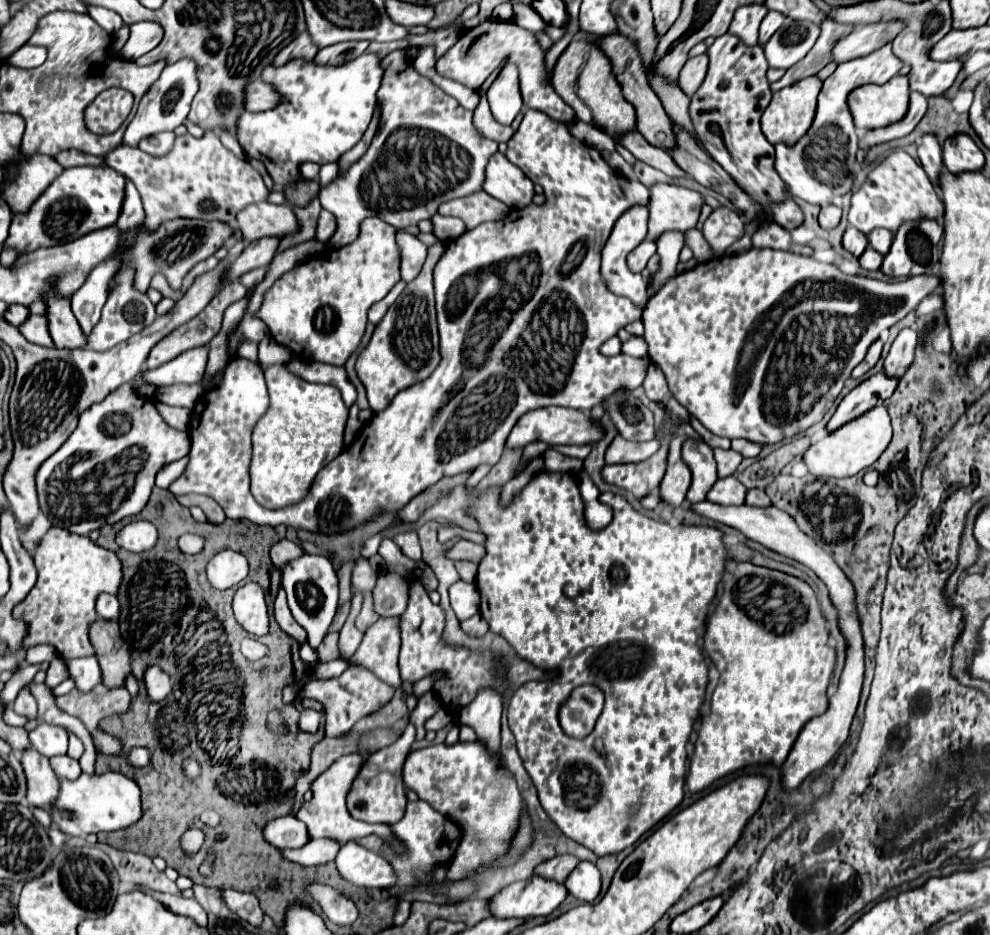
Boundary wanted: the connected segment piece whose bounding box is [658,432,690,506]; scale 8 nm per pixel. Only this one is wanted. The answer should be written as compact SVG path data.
M678 432L672 440L670 440L670 448L668 448L668 462L666 462L666 474L658 486L658 494L662 498L662 502L670 504L670 506L680 506L686 498L686 490L690 486L690 470L688 466L682 462L680 458L680 446L684 442L684 434Z

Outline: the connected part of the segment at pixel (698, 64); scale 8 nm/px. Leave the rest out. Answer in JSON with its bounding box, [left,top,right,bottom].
[678,54,708,96]

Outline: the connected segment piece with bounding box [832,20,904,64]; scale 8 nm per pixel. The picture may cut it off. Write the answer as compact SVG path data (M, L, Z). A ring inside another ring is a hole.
M900 20L896 22L878 22L868 26L858 26L854 32L850 32L846 38L838 40L832 48L832 62L840 64L844 60L860 58L870 54L872 50L882 48L884 44L892 42L894 36L904 28Z

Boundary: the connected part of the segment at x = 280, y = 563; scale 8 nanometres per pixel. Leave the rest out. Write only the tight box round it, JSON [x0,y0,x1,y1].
[270,540,304,570]

